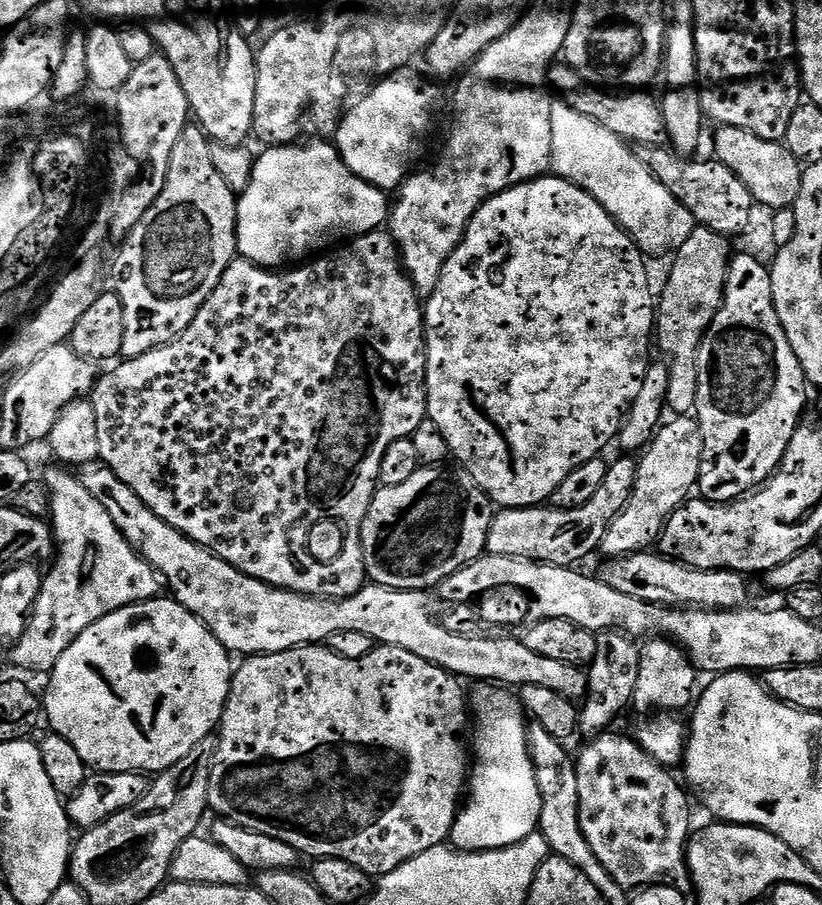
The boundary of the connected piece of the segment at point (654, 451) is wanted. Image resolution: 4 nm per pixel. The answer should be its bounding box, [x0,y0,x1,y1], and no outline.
[599,415,704,557]

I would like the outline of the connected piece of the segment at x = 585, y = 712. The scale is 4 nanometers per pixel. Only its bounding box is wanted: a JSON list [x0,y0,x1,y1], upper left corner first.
[580,630,641,738]

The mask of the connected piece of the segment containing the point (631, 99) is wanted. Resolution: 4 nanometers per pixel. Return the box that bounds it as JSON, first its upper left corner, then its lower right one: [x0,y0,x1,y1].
[550,62,666,145]

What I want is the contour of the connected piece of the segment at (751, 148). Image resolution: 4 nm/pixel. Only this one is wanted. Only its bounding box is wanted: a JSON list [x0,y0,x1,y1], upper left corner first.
[715,126,804,210]

